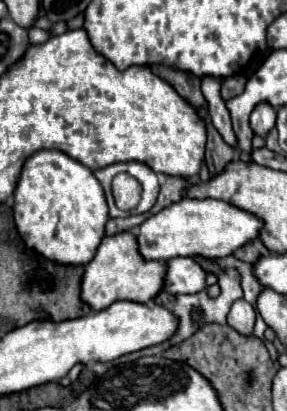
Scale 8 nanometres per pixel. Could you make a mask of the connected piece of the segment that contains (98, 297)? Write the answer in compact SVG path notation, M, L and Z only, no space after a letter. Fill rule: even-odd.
M130 230L118 232L116 236L104 236L96 256L86 264L82 278L82 302L86 302L92 310L104 310L118 300L146 304L164 288L164 264L166 262L160 260L144 260L136 244L136 234Z

